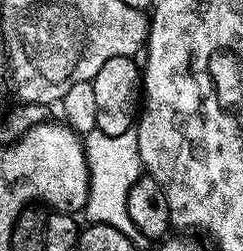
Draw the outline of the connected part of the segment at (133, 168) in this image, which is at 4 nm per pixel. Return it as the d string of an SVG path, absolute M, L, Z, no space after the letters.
M95 130L85 133L84 147L86 150L86 165L90 171L90 193L84 205L85 219L92 224L107 224L116 226L124 235L135 235L132 218L128 218L128 190L144 174L138 133L134 130L118 130L115 136L109 136L109 131Z

